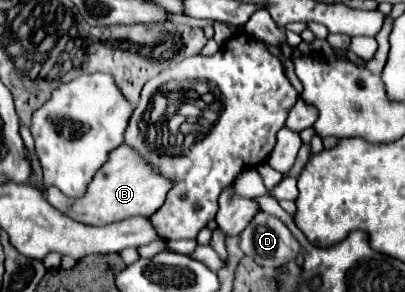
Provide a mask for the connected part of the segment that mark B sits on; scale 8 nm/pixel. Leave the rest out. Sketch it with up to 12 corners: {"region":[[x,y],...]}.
{"region":[[124,144],[82,198],[46,200],[90,226],[152,216],[174,182]]}

